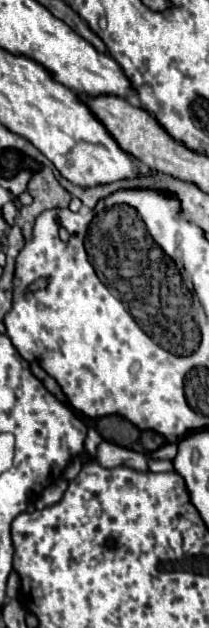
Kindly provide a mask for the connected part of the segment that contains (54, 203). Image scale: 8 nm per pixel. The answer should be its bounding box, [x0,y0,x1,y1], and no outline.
[20,167,70,239]

